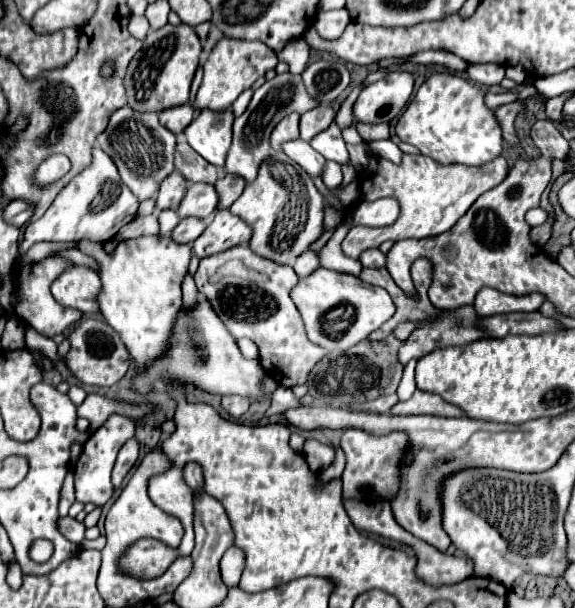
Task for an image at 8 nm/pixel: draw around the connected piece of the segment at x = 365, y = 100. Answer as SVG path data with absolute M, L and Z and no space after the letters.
M407 71L387 73L359 93L353 105L353 117L359 123L391 123L407 105L413 85L413 75Z

